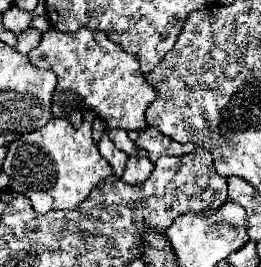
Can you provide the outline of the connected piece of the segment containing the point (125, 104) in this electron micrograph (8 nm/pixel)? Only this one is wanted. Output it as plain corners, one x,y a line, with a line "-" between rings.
51,28
43,34
37,48
29,52
29,60
37,68
47,68
57,74
57,88
51,98
53,118
67,118
73,122
73,102
83,102
87,110
93,110
109,128
143,130
145,110
157,98
145,76
139,70
137,58
121,50
121,46
107,40
107,34
99,30
81,28
75,34
63,34

